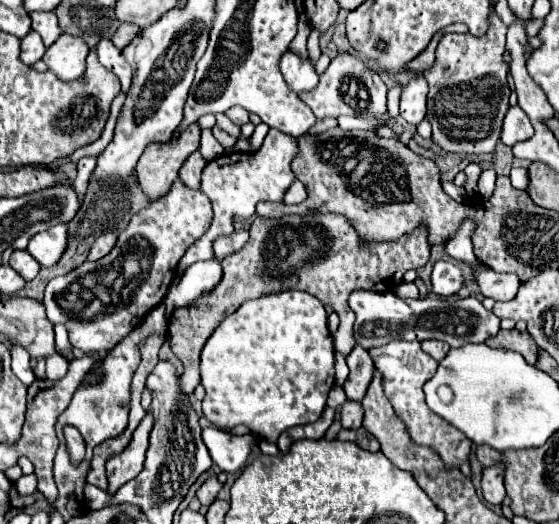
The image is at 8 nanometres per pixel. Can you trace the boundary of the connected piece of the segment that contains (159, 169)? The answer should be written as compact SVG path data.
M192 124L178 132L178 140L166 144L150 144L146 152L142 152L136 172L142 190L156 200L170 190L170 184L178 178L178 170L184 160L198 150L200 144L200 126Z

